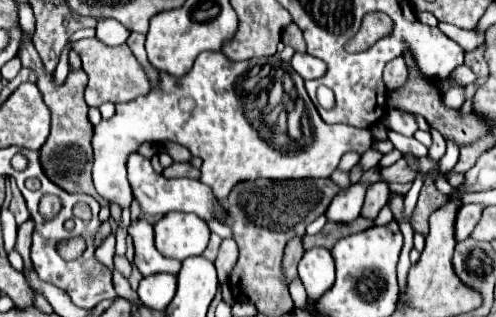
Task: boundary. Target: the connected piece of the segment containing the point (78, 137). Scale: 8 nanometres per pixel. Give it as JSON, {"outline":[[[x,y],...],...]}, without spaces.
{"outline":[[[21,32],[21,44],[19,44],[19,58],[21,58],[23,66],[33,68],[39,74],[39,90],[41,90],[41,96],[43,96],[47,108],[51,110],[51,134],[39,150],[41,152],[41,164],[43,164],[47,178],[67,192],[89,194],[101,206],[107,206],[109,202],[95,192],[93,180],[91,180],[91,156],[93,156],[93,152],[91,152],[91,122],[87,120],[87,104],[83,100],[83,90],[87,86],[87,74],[83,70],[71,72],[67,76],[65,84],[61,84],[59,88],[53,86],[51,76],[45,78],[41,58],[35,52],[31,38],[27,38],[23,32]]]}

